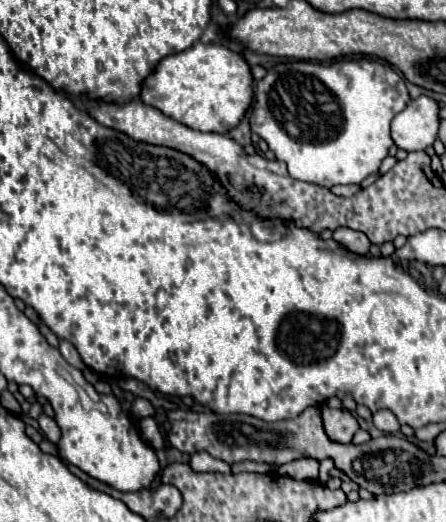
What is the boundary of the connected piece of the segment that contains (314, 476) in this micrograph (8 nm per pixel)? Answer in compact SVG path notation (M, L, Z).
M298 458L298 460L276 466L276 472L280 476L288 476L288 478L294 478L294 480L310 480L310 482L314 482L314 480L318 480L320 464L318 462L306 462L306 458Z

